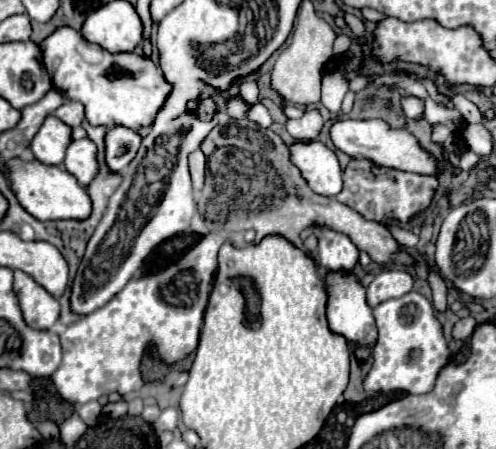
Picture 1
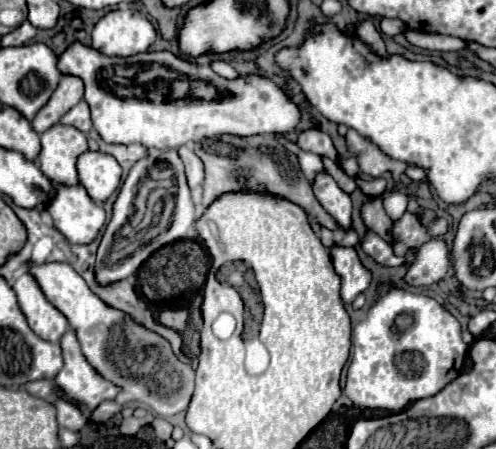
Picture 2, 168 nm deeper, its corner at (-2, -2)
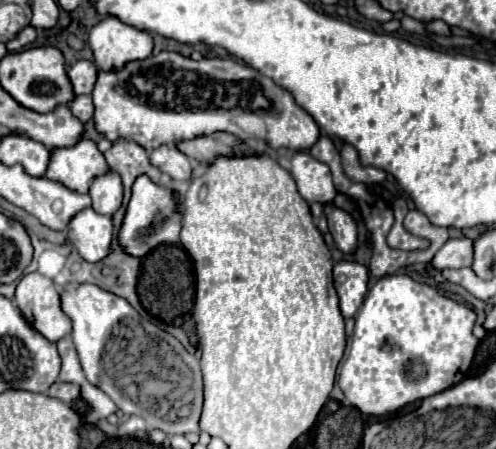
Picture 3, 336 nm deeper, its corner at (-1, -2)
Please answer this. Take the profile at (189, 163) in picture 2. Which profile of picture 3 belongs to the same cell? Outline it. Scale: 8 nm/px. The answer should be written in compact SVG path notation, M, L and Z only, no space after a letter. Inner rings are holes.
M164 144L150 152L150 162L158 166L162 172L166 172L172 180L190 182L192 180L192 162L186 154L176 150L172 144Z

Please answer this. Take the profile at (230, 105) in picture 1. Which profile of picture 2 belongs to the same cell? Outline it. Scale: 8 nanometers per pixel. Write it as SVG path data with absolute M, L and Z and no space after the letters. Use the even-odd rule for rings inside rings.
M75 42L59 56L59 70L77 74L85 82L93 128L109 144L137 142L147 148L175 150L187 142L221 134L287 136L301 120L299 106L273 80L257 74L227 80L209 66L167 50L111 58Z

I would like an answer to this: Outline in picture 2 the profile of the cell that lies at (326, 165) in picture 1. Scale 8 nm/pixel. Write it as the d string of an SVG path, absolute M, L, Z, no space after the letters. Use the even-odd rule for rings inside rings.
M321 172L315 178L313 192L319 204L327 210L327 214L333 216L339 230L343 232L351 230L351 224L353 224L351 222L351 198L335 184L335 180L327 172Z

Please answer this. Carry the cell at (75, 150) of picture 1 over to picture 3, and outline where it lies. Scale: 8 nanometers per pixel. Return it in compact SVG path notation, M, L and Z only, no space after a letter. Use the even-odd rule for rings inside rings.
M108 168L108 174L100 174L100 178L92 180L92 186L90 186L88 194L92 198L94 212L112 216L122 204L120 174L116 174L114 170Z

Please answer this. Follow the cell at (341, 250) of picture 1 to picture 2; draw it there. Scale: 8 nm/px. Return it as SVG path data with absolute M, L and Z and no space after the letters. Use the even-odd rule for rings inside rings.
M333 246L333 268L341 276L341 298L351 304L371 284L371 272L361 264L355 248Z

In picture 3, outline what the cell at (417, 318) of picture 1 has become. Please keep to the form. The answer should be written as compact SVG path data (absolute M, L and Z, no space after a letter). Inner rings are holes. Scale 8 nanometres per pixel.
M406 274L380 278L368 290L364 304L358 310L354 334L348 340L342 358L338 386L346 398L345 404L358 408L368 416L384 416L400 410L410 402L428 398L462 382L478 346L478 340L472 334L474 322L476 314L470 308L438 294L428 284L420 284Z

